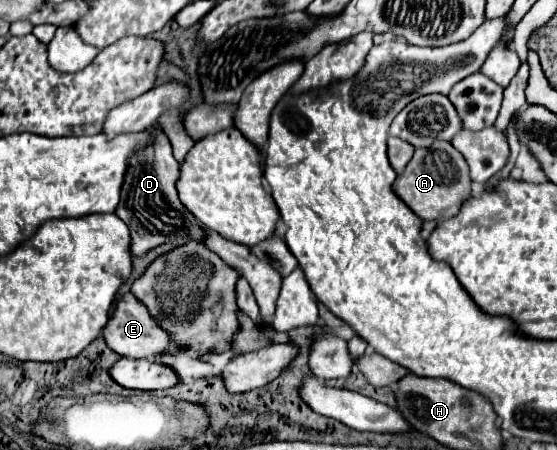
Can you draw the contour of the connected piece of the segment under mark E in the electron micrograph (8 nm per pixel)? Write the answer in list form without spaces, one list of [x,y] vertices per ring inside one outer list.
[[[126,293],[118,305],[116,311],[112,315],[112,319],[108,321],[108,325],[104,327],[104,339],[108,341],[110,349],[124,355],[124,357],[132,357],[132,359],[150,359],[150,361],[158,361],[162,355],[176,355],[180,351],[190,351],[184,345],[178,345],[176,341],[170,339],[170,333],[166,329],[162,329],[162,325],[156,321],[156,317],[150,315],[148,307],[136,299],[134,295]]]

